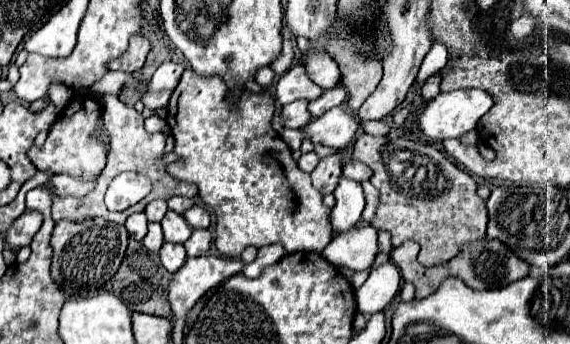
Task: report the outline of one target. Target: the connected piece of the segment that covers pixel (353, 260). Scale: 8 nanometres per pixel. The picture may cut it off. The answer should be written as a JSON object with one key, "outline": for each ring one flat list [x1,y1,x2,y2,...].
{"outline":[[370,225,354,227,352,231,344,231,338,235,336,241,330,241,330,245,322,251,322,255,328,261,340,261,340,265,352,269,352,271,366,271,370,269,378,247,376,247,378,231]]}

